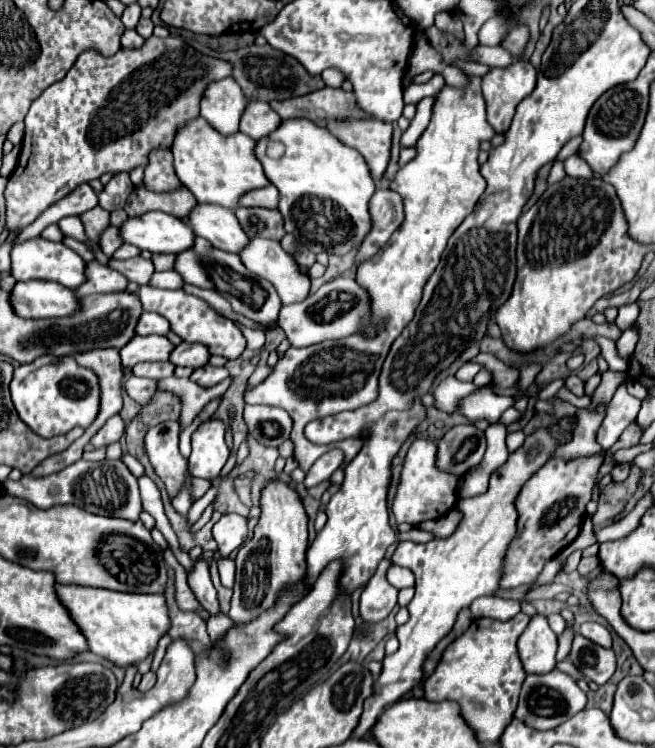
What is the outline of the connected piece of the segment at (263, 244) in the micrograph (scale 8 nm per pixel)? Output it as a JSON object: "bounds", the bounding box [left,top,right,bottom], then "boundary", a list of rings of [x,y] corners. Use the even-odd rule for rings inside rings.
{"bounds":[238,237,310,305],"boundary":[[[252,237],[238,255],[248,271],[274,283],[282,305],[300,303],[308,297],[310,279],[300,275],[298,263],[286,255],[278,241]]]}

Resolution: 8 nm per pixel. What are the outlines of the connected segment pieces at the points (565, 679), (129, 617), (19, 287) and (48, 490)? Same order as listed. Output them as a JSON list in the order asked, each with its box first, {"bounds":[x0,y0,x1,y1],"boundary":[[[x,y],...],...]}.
[{"bounds":[516,669,586,731],"boundary":[[[554,669],[548,675],[528,675],[526,677],[522,685],[522,693],[520,693],[520,703],[516,709],[516,719],[520,719],[532,729],[548,731],[568,721],[584,707],[586,707],[586,693],[576,685],[576,681],[570,675]]]},{"bounds":[56,583,170,667],"boundary":[[[56,583],[56,595],[60,597],[60,603],[68,609],[78,629],[86,637],[88,649],[100,657],[110,659],[120,667],[140,663],[148,657],[148,653],[154,653],[158,639],[170,629],[164,595],[120,593],[112,589],[62,583]]]},{"bounds":[10,281,78,319],"boundary":[[[18,281],[10,295],[14,313],[22,319],[44,319],[72,315],[78,307],[78,297],[68,287],[48,281]]]},{"bounds":[4,461,142,521],"boundary":[[[76,461],[68,465],[66,469],[46,475],[46,477],[34,477],[34,475],[22,475],[20,481],[4,481],[4,489],[10,495],[24,497],[32,505],[40,509],[48,509],[54,505],[66,505],[72,503],[76,507],[88,509],[94,515],[104,515],[104,517],[120,517],[128,521],[138,521],[138,515],[142,513],[142,503],[140,503],[140,491],[136,477],[128,471],[128,467],[122,461]]]}]

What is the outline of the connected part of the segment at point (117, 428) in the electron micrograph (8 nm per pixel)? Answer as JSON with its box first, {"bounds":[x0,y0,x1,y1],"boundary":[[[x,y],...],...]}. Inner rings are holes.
{"bounds":[92,415,124,447],"boundary":[[[114,415],[114,417],[110,417],[106,423],[104,423],[104,427],[92,437],[92,445],[94,447],[106,447],[106,445],[110,445],[110,443],[114,443],[114,441],[120,441],[120,437],[122,437],[122,433],[124,433],[124,421],[122,421],[122,417],[120,415]]]}

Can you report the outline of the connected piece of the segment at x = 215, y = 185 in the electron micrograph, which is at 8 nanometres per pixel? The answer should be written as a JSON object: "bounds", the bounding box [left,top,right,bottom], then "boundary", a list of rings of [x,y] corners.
{"bounds":[172,117,268,209],"boundary":[[[202,117],[192,119],[176,131],[176,139],[172,143],[176,175],[192,191],[198,203],[236,209],[240,195],[268,185],[262,163],[254,155],[254,145],[256,141],[240,131],[232,135],[220,135]]]}

